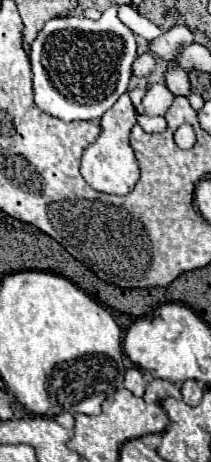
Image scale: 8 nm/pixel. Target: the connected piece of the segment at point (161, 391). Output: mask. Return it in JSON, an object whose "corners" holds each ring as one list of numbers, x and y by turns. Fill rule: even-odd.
{"corners":[[154,380,154,382,148,384,148,390,146,390,144,400,146,402,160,402,166,396,180,398,180,386,168,382,168,380]]}

